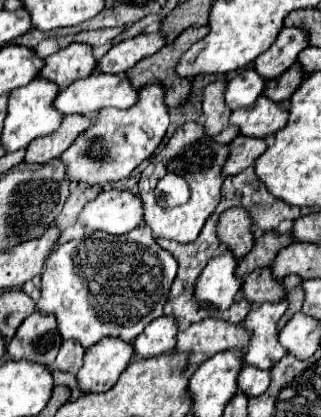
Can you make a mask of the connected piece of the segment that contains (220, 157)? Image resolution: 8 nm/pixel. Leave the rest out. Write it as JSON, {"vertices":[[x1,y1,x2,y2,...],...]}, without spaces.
{"vertices":[[188,121,188,123,184,123,176,129,176,133,168,139,164,149,160,149,150,159,154,163,150,163,144,169,144,173,184,173,186,181,190,183,192,197,188,199,186,205,164,209,156,203,154,193,150,193,150,191,140,193,140,197,144,201,144,221,154,231,154,237,174,239,174,241,180,241,180,243,192,243,198,237,206,219,210,217,210,213,216,209,216,205,220,201,220,187,222,187,222,181,224,181,222,167,224,167,228,157,230,157,230,147,218,145,216,141,212,141,212,137,208,137,204,133,202,123]]}

